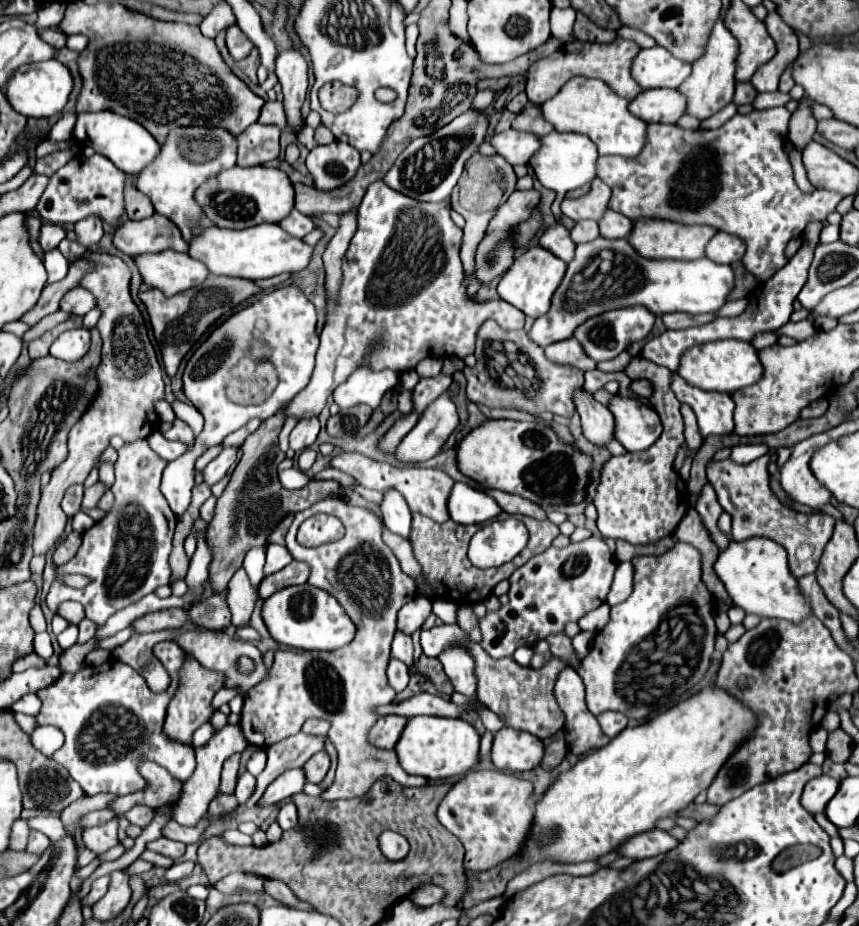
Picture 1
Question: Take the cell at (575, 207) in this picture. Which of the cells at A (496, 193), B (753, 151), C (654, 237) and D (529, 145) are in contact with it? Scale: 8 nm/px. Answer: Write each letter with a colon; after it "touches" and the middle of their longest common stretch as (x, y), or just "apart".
A: apart
B: touches (607, 186)
C: apart
D: apart

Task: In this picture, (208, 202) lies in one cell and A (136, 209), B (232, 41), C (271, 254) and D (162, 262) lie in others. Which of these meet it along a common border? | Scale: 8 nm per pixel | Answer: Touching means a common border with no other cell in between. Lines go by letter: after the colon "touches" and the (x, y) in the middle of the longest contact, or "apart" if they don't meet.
A: apart
B: apart
C: touches (244, 228)
D: apart

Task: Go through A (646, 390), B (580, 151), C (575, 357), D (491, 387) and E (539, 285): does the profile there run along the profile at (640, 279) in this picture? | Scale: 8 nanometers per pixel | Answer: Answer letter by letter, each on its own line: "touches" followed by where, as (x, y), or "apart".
A: apart
B: apart
C: touches (558, 340)
D: touches (533, 340)
E: touches (553, 294)

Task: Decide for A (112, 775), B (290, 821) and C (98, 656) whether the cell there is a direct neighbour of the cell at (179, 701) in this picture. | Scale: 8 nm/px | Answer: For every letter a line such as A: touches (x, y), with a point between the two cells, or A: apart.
A: touches (168, 706)
B: apart
C: apart

